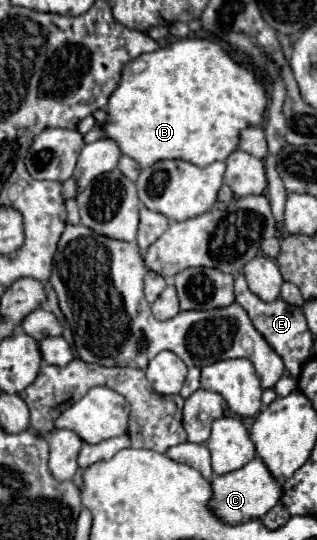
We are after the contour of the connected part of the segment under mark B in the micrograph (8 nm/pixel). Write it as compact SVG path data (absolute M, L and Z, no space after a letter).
M183 38L125 64L121 80L105 106L107 122L103 132L117 142L121 154L133 158L141 168L149 168L157 160L187 160L195 166L209 166L215 160L225 160L237 148L239 130L261 126L265 106L263 84L247 68L233 62L217 42Z

